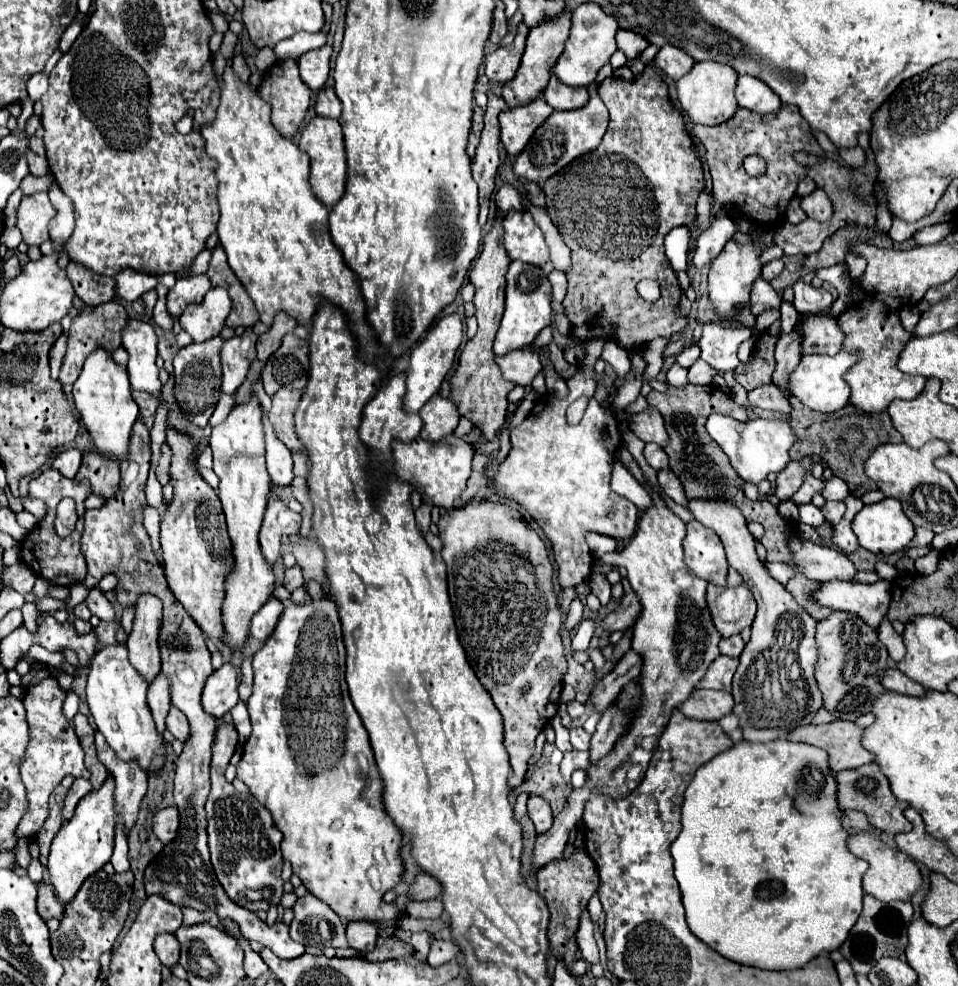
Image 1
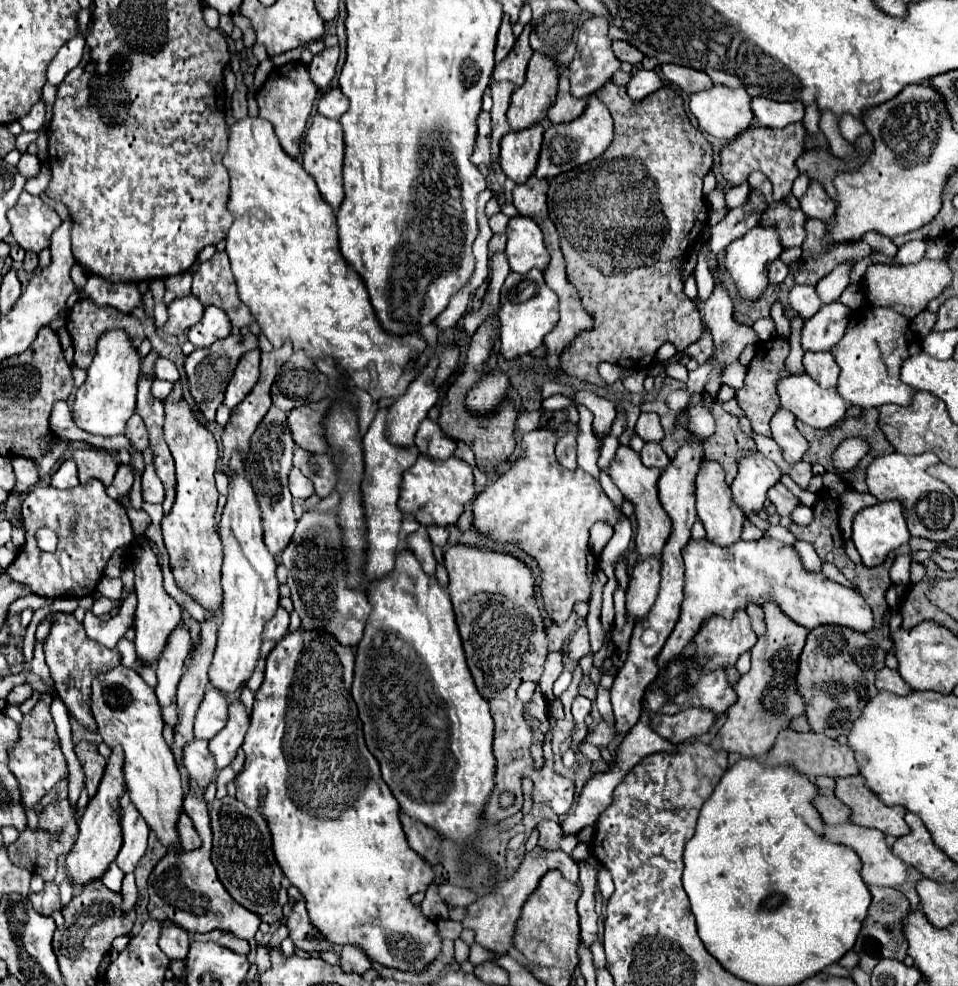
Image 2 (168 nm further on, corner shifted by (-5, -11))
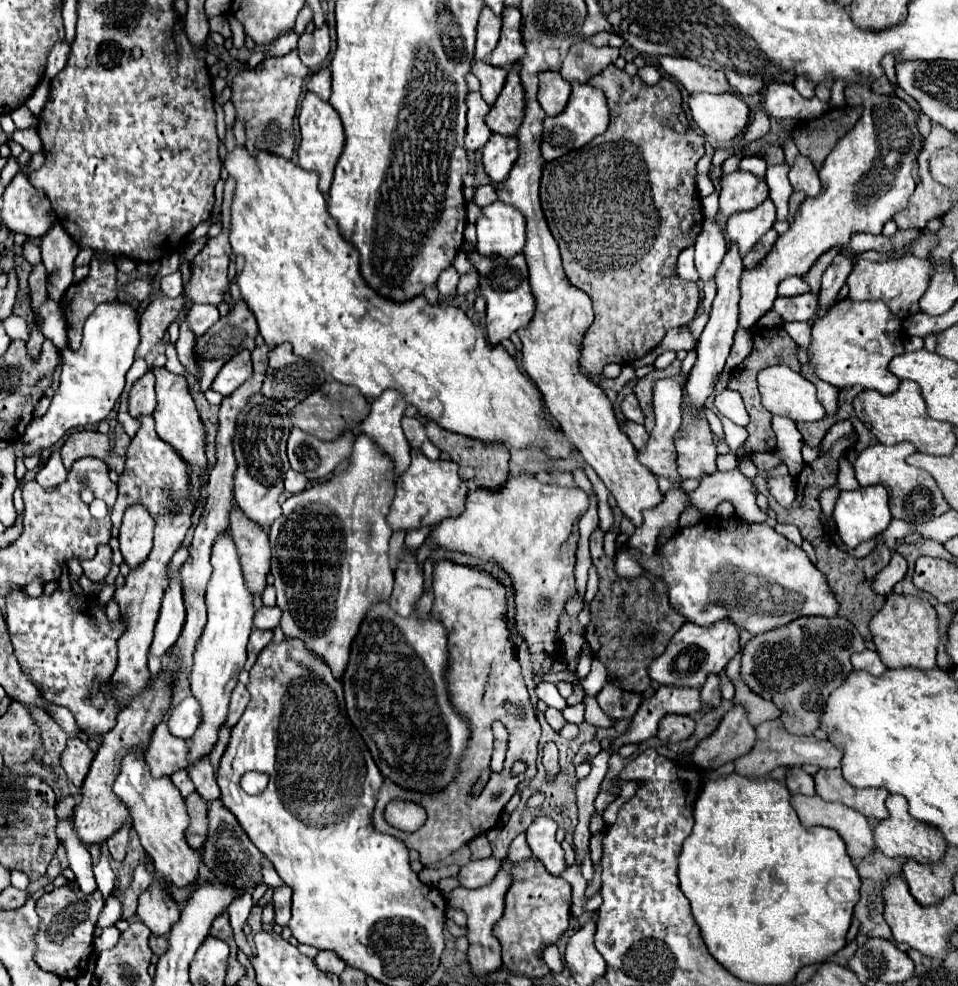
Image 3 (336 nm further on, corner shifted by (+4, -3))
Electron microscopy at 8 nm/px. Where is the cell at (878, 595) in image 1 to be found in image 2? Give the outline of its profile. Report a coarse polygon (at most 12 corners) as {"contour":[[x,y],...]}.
{"contour":[[761,538],[683,548],[681,618],[663,668],[713,614],[777,600],[809,630],[875,626],[857,590]]}

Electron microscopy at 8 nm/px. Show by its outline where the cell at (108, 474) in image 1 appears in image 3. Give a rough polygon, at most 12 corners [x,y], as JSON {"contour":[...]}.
{"contour":[[92,430],[74,432],[62,446],[64,466],[84,456],[106,458],[112,442]]}

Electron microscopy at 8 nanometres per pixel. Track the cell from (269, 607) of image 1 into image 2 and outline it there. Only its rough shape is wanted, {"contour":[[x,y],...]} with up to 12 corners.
{"contour":[[277,608],[263,640],[279,642],[289,630],[289,612]]}

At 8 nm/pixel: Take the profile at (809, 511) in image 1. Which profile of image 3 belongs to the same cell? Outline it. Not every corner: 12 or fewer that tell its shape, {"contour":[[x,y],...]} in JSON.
{"contour":[[792,476],[768,478],[768,492],[778,504],[790,506],[796,498]]}

